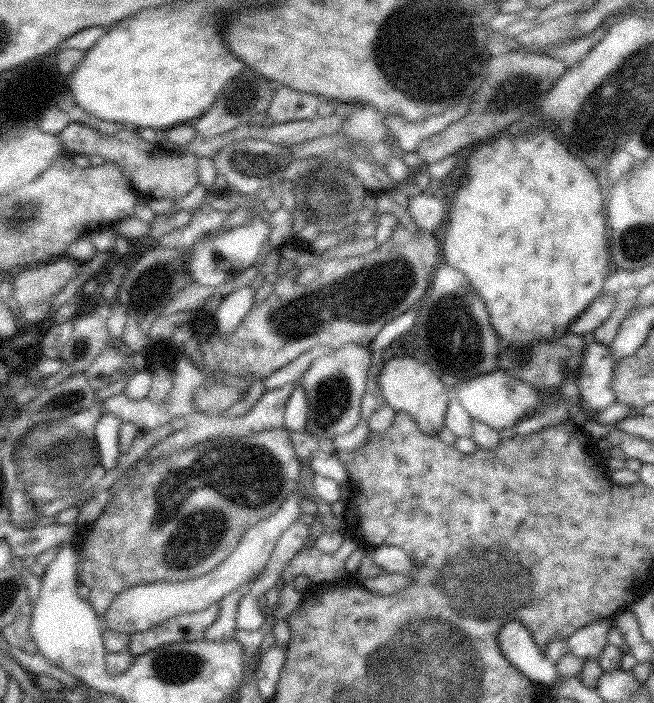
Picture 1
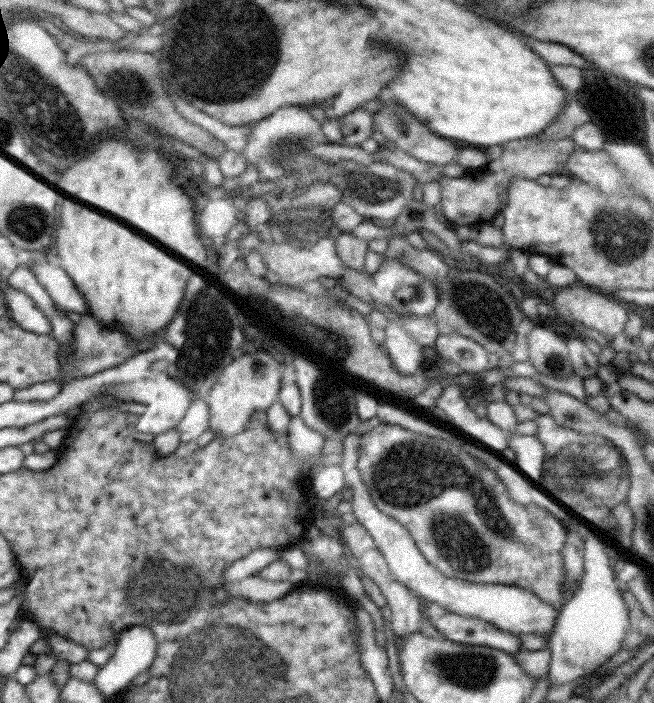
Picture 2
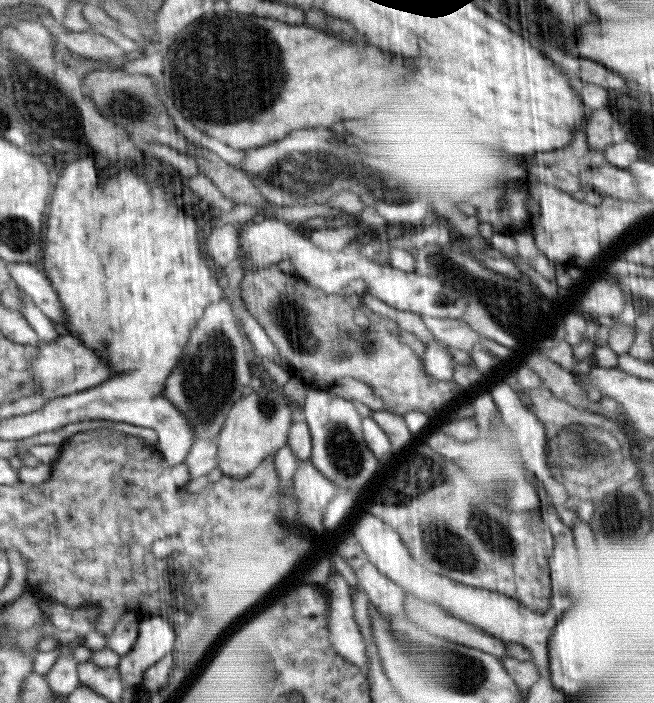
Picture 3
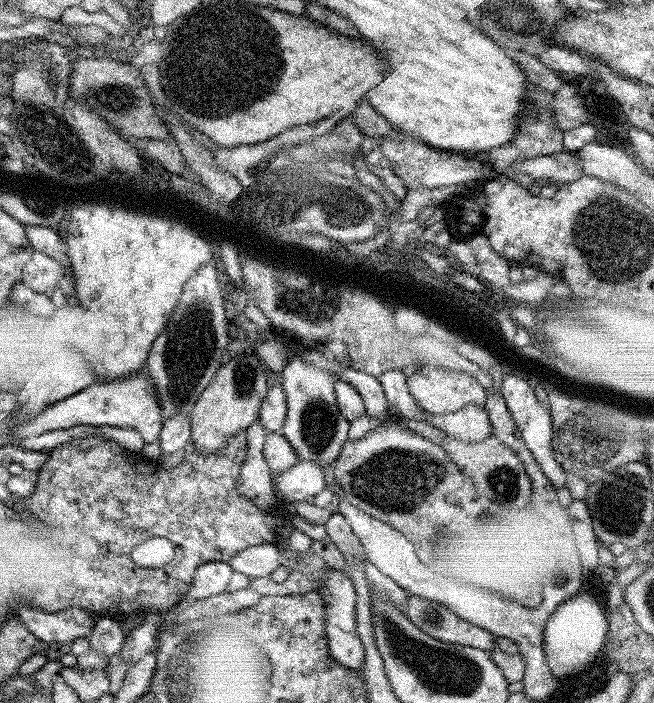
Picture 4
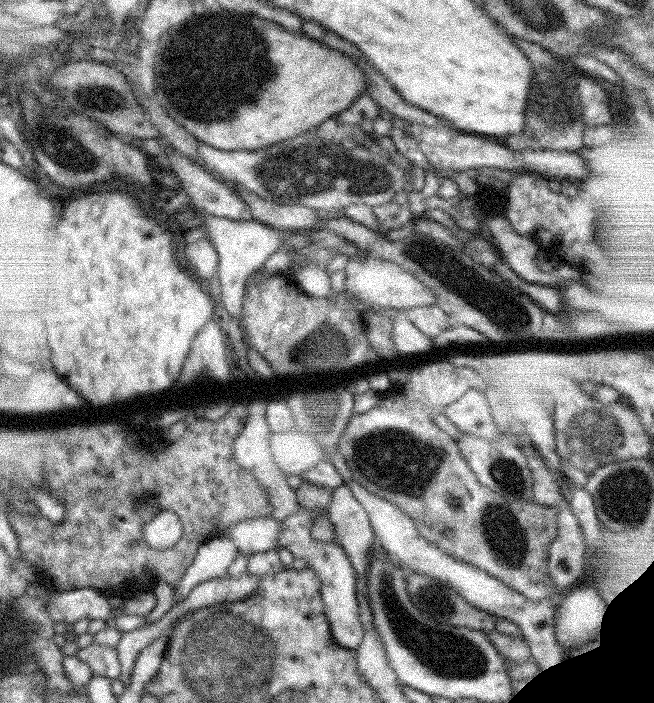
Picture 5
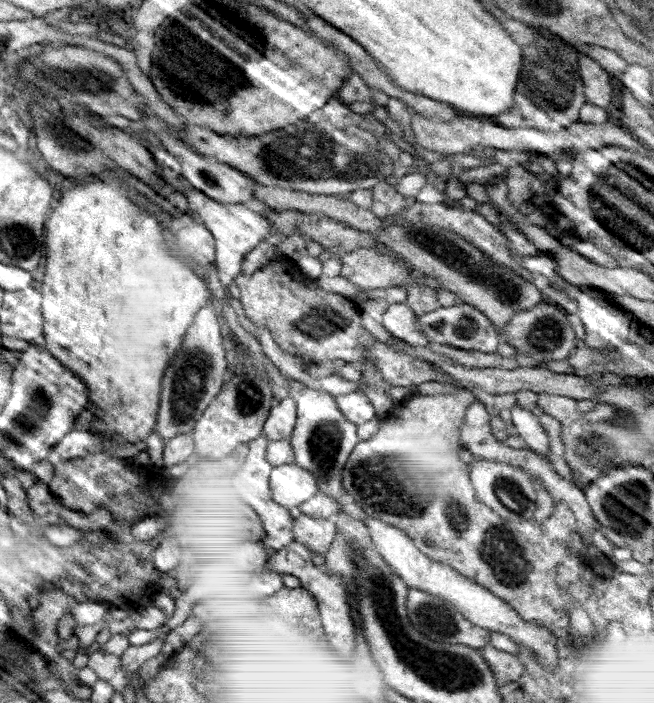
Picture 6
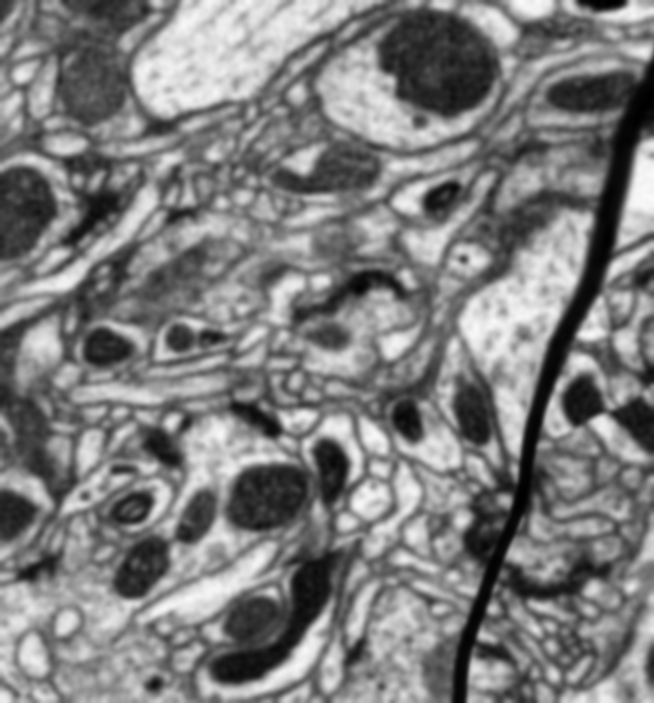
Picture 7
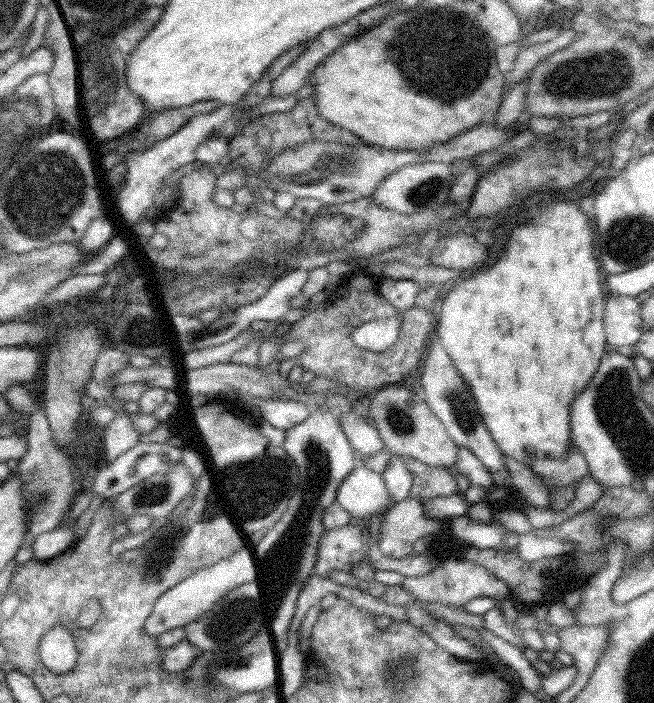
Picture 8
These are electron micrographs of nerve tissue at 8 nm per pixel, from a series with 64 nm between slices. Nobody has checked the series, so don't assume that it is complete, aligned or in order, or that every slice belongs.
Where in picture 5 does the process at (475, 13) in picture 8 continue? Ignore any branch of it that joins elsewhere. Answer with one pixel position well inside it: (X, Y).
(165, 12)

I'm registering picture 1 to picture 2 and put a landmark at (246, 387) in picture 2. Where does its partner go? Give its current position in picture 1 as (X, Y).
(413, 394)

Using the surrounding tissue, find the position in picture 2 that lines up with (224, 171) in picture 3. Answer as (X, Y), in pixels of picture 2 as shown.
(214, 151)

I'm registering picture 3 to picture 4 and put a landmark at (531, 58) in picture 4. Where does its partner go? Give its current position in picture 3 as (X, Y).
(567, 69)

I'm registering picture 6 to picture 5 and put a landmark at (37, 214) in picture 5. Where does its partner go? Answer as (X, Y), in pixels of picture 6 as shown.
(35, 196)

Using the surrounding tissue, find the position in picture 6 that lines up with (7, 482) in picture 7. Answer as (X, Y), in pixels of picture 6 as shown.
(634, 473)

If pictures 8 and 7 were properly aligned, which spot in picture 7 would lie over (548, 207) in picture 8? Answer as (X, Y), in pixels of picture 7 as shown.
(569, 220)

